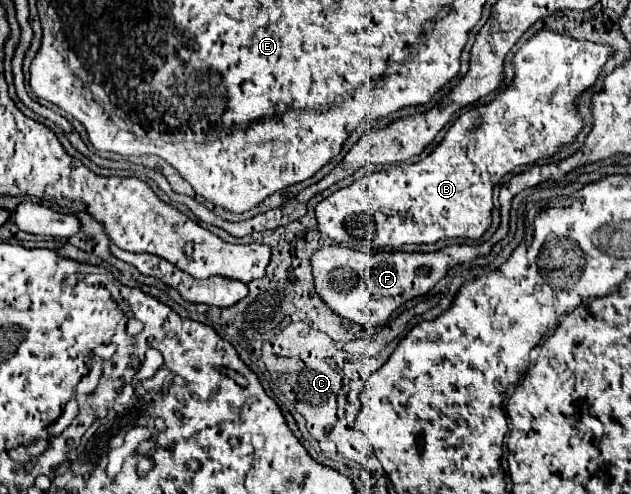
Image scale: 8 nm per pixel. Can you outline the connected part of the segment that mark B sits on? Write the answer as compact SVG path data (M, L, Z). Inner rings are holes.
M543 27L539 33L535 33L513 57L513 65L515 65L515 77L511 81L511 85L505 87L505 91L501 91L491 103L483 105L483 107L477 107L473 111L465 111L461 113L461 117L449 127L447 135L443 137L443 141L421 161L417 163L407 163L407 165L397 165L397 167L387 167L387 169L381 169L381 171L375 171L371 175L365 175L361 179L357 179L355 183L351 183L349 187L343 187L335 193L331 193L327 199L323 199L317 207L315 207L315 215L317 215L317 223L319 223L319 231L325 233L327 237L331 237L333 241L337 243L347 243L355 249L361 249L361 251L369 251L369 249L399 249L403 245L411 245L411 243L437 243L441 239L479 239L491 225L491 211L493 211L493 201L491 201L491 191L493 187L501 181L501 177L505 173L511 173L515 167L521 167L521 165L533 165L537 159L543 159L543 157L551 157L555 153L559 153L561 149L565 149L567 145L571 145L577 135L581 133L583 129L583 115L577 111L577 99L579 95L593 87L603 65L607 63L609 57L615 55L615 49L609 47L609 45L601 45L601 43L593 43L593 41L587 41L587 39L573 39L573 37L567 37L567 35L561 35L549 27ZM371 227L375 227L375 233L373 237L369 237L369 231Z

